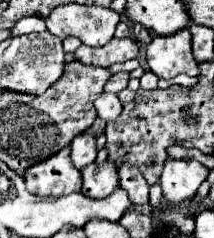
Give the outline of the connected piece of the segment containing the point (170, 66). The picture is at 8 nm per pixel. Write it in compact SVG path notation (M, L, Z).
M188 28L180 30L174 36L156 36L146 48L146 62L150 70L164 80L174 78L176 74L198 76L198 62L192 56L190 32Z

